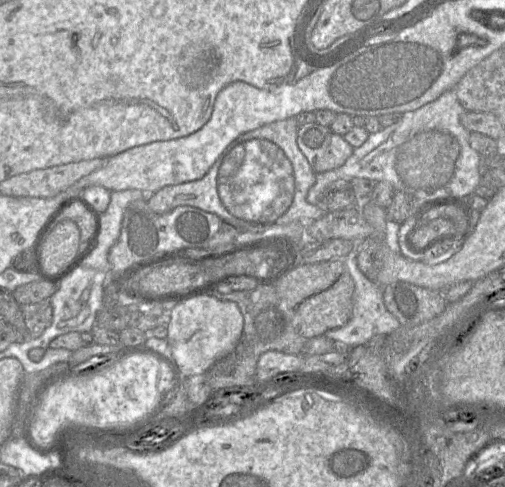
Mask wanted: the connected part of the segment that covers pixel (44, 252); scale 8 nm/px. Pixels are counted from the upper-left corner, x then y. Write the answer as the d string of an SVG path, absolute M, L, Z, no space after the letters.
M61 220L46 230L41 249L42 267L48 274L59 275L77 260L82 250L80 230L71 220Z

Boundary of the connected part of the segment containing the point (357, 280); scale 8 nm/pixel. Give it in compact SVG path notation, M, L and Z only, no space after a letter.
M356 247L343 260L354 284L352 315L345 325L328 330L324 336L335 342L340 348L352 348L366 344L374 338L388 336L398 330L402 325L385 307L382 287L375 281L368 279L358 268Z

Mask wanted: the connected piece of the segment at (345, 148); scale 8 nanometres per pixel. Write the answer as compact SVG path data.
M319 124L299 126L297 145L315 173L341 167L354 151L343 136Z

